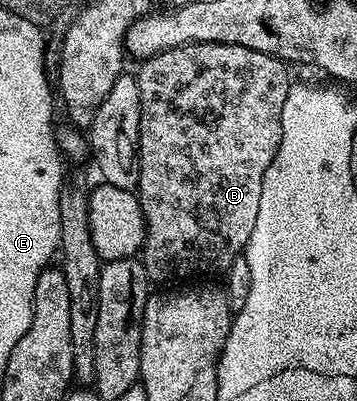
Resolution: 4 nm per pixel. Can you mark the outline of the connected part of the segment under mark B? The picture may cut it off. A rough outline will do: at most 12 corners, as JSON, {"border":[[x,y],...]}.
{"border":[[193,42],[145,59],[151,279],[245,251],[287,63]]}

